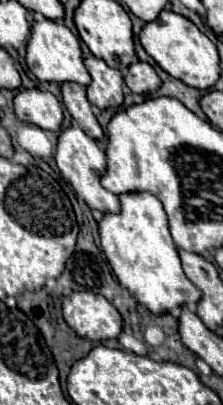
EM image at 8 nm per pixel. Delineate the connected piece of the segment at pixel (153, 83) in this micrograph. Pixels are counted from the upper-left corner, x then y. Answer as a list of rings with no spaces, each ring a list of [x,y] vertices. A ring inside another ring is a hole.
[[[137,61],[137,63],[129,65],[123,79],[133,93],[149,93],[161,85],[161,79],[157,77],[155,69],[145,61]]]

